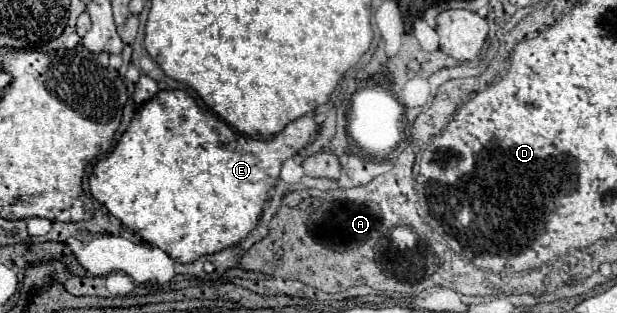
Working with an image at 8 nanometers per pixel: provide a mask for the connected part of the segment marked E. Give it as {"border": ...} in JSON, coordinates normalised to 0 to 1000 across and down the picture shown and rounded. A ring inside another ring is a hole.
{"border":[[[295,284],[256,291],[214,374],[207,412],[188,457],[185,482],[156,521],[146,559],[146,617],[188,700],[198,706],[230,770],[269,802],[288,840],[314,840],[327,815],[353,808],[399,764],[415,725],[428,642],[451,578],[457,521],[473,502],[515,419],[506,367],[467,393],[438,450],[399,438],[360,387],[347,358],[324,358],[321,329]]]}

